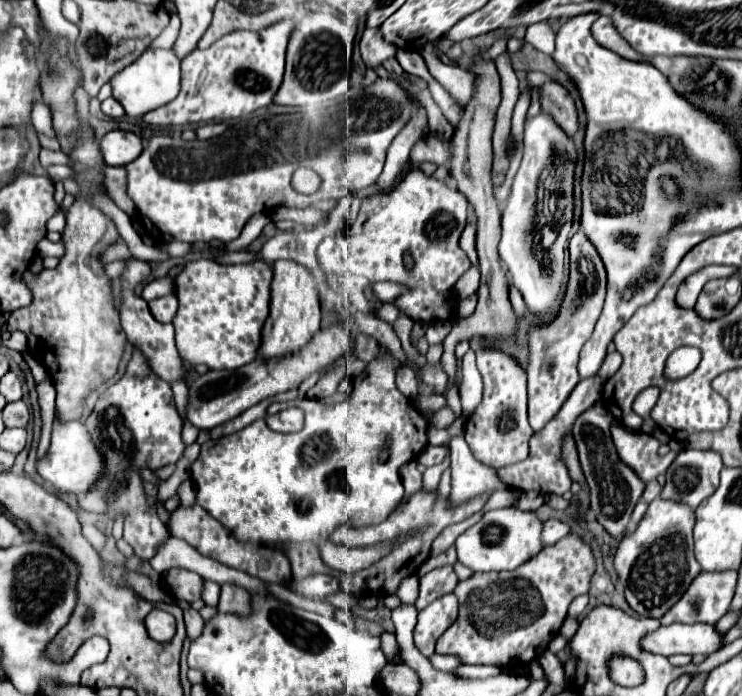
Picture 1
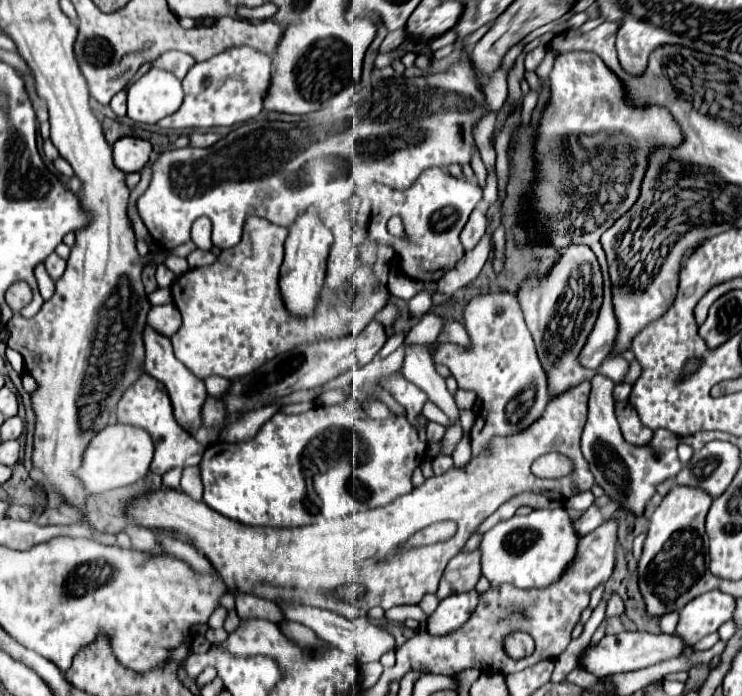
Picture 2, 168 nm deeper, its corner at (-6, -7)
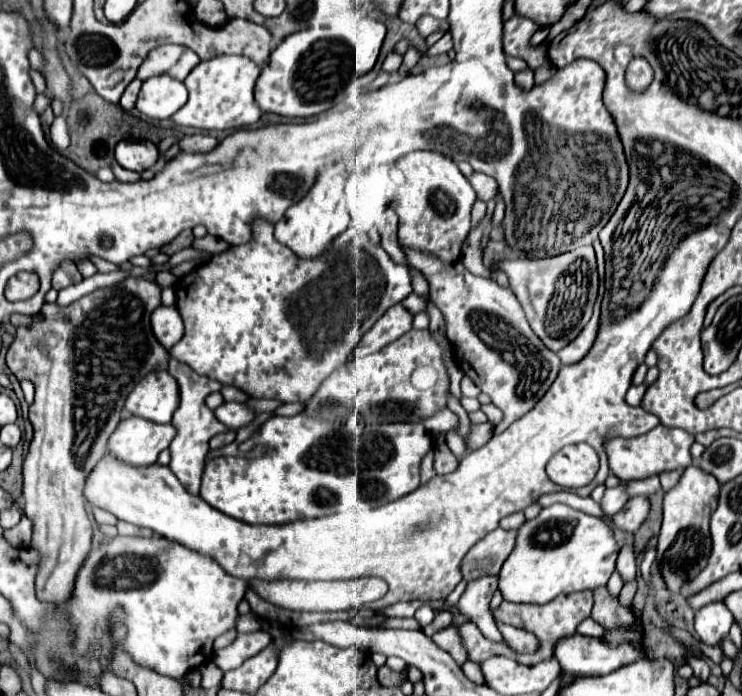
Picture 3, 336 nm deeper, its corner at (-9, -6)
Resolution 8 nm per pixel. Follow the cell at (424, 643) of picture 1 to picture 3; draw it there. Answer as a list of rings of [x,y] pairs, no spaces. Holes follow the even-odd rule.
[[[486,575],[482,579],[474,579],[468,583],[464,595],[458,601],[460,613],[468,615],[472,623],[480,629],[480,633],[490,641],[500,641],[502,635],[494,623],[492,611],[490,611],[490,599],[498,589],[498,577]]]

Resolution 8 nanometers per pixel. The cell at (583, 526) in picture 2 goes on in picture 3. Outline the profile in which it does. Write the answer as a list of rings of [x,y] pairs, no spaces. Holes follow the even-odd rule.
[[[622,483],[618,487],[612,487],[612,489],[606,489],[604,493],[604,499],[602,499],[602,509],[608,513],[608,515],[616,515],[624,503],[628,501],[628,493],[626,493],[626,485],[628,483]]]

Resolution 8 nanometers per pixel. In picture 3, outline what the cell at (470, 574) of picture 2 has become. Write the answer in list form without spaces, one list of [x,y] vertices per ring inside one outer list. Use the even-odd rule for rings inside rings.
[[[496,529],[478,541],[462,561],[462,575],[466,581],[474,581],[482,575],[498,575],[502,563],[514,549],[518,529]],[[506,545],[506,547],[504,547]]]

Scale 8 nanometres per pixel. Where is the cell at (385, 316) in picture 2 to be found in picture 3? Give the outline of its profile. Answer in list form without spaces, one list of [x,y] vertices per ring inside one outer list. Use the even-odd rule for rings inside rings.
[[[410,293],[402,303],[404,303],[404,307],[406,307],[410,313],[420,313],[420,311],[424,311],[424,309],[426,309],[428,299],[426,299],[426,297],[422,297],[422,295]]]

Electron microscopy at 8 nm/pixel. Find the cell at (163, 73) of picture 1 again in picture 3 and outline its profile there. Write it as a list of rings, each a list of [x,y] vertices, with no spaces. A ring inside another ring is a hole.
[[[156,75],[142,83],[136,109],[150,119],[170,119],[188,99],[182,81],[170,75]]]

